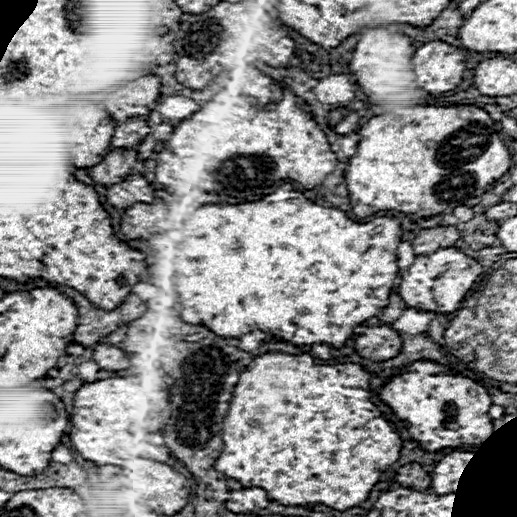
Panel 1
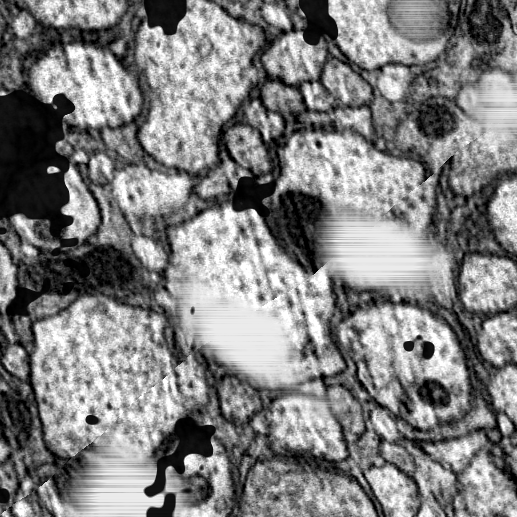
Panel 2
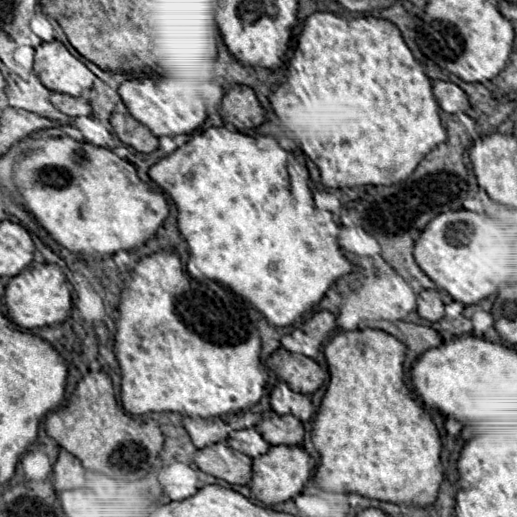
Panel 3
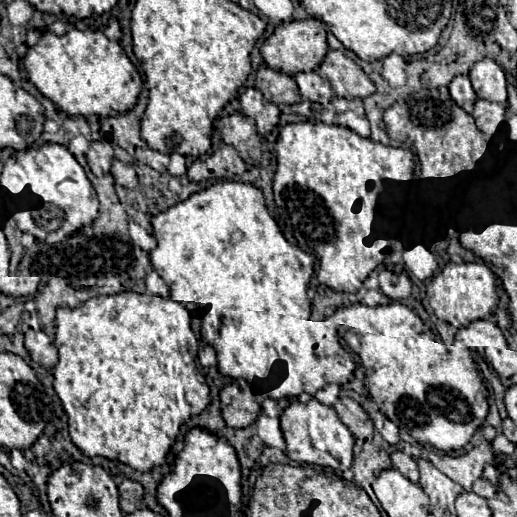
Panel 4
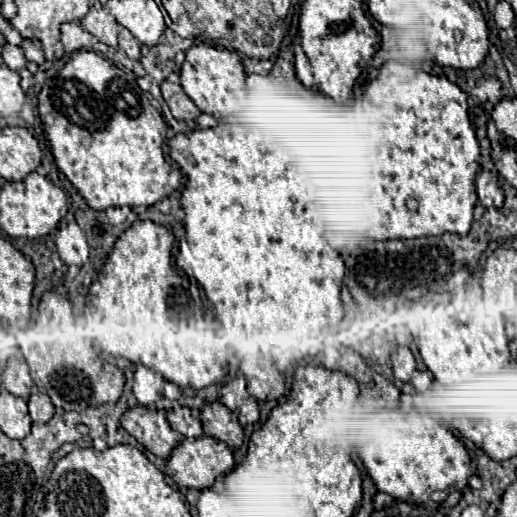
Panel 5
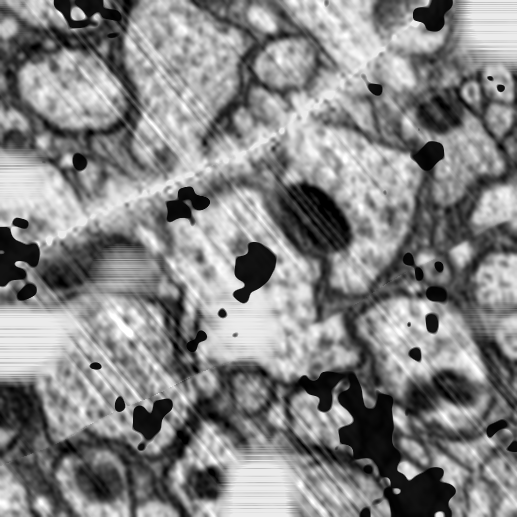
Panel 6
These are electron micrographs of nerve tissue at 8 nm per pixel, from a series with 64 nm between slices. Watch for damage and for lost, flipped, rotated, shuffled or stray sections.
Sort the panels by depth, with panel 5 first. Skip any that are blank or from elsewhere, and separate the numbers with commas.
5, 1, 4, 6, 3, 2

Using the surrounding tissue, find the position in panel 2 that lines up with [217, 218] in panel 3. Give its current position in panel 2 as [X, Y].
[295, 301]

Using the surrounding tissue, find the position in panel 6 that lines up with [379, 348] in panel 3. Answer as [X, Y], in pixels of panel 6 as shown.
[148, 150]

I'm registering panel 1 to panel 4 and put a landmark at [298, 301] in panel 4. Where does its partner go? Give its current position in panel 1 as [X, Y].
[323, 217]

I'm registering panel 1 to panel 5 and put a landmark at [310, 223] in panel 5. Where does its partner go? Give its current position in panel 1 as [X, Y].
[274, 321]

